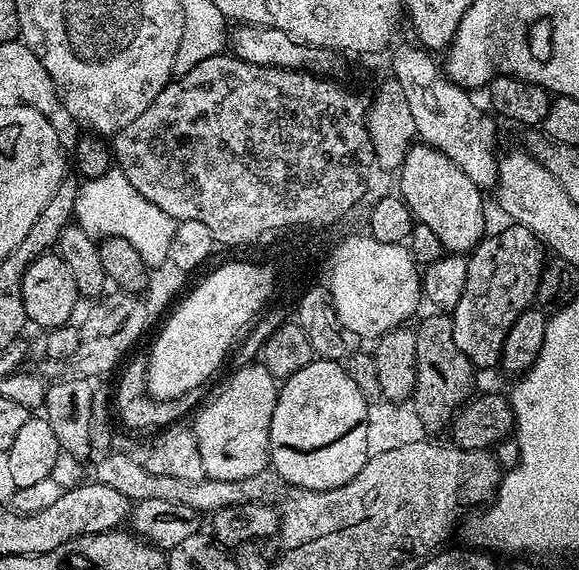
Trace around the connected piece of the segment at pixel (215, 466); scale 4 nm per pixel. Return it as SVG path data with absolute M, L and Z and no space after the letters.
M260 364L254 366L241 366L201 407L197 410L197 415L191 419L191 425L195 434L195 440L199 446L199 456L203 456L203 468L205 469L204 477L215 481L237 481L243 480L245 477L254 476L257 472L263 472L270 465L269 461L269 425L271 424L271 412L277 403L277 391L279 389L278 379L271 376L271 372L267 372L267 368Z

